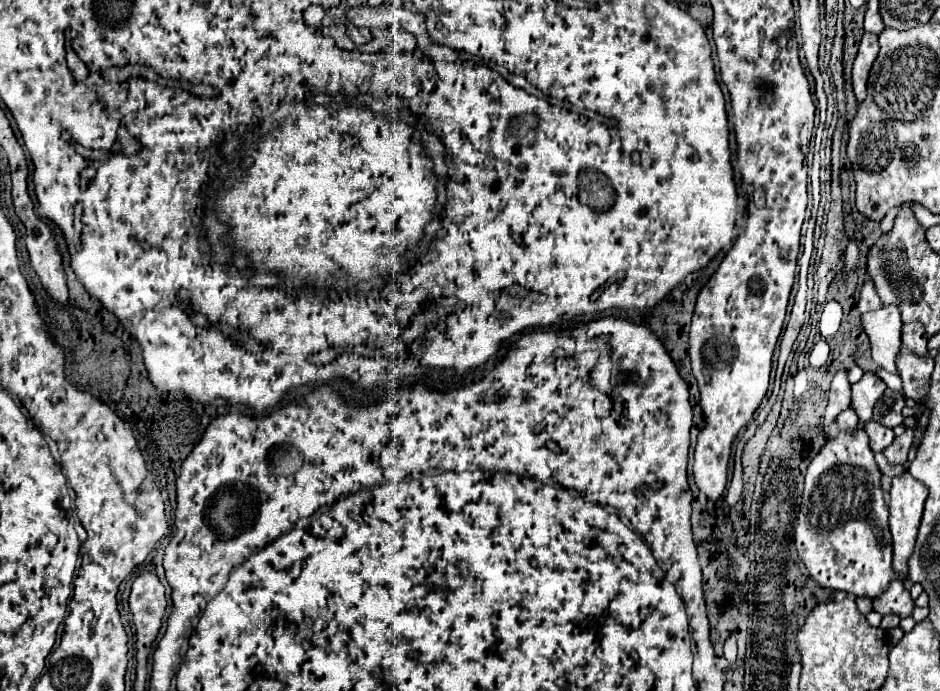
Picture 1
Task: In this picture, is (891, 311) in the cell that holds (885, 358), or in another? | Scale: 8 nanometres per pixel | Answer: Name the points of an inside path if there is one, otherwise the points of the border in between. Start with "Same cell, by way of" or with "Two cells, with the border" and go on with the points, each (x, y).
Same cell, by way of (890, 327)

